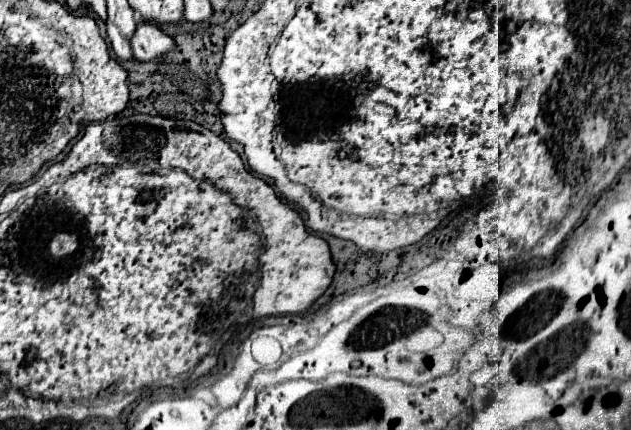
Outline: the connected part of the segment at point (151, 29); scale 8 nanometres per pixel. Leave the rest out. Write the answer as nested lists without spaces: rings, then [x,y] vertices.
[[[139,23],[137,31],[131,39],[133,55],[139,61],[155,61],[161,59],[163,55],[171,53],[177,45],[175,39],[165,35],[157,25],[153,23]]]

